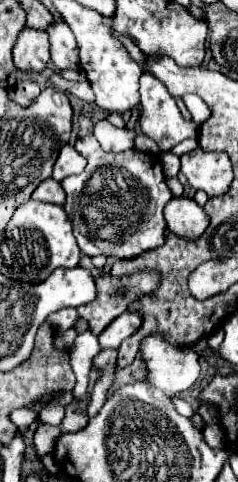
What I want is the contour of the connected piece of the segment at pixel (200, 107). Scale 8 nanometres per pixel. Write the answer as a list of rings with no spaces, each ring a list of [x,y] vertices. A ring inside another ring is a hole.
[[[187,94],[187,96],[183,96],[183,102],[185,102],[187,110],[191,112],[193,122],[195,122],[197,126],[201,126],[203,122],[207,122],[207,118],[211,116],[211,110],[207,108],[207,104],[205,104],[199,96],[195,96],[195,94]]]

